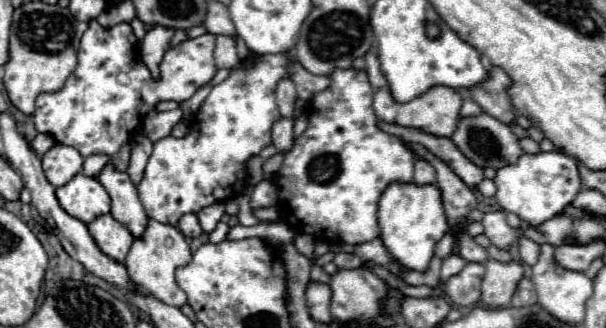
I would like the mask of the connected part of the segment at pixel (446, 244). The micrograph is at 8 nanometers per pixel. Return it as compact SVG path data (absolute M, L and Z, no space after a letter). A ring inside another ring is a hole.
M446 233L446 235L438 241L438 245L436 245L436 257L440 257L440 259L450 257L450 255L452 255L452 247L454 247L454 237Z

